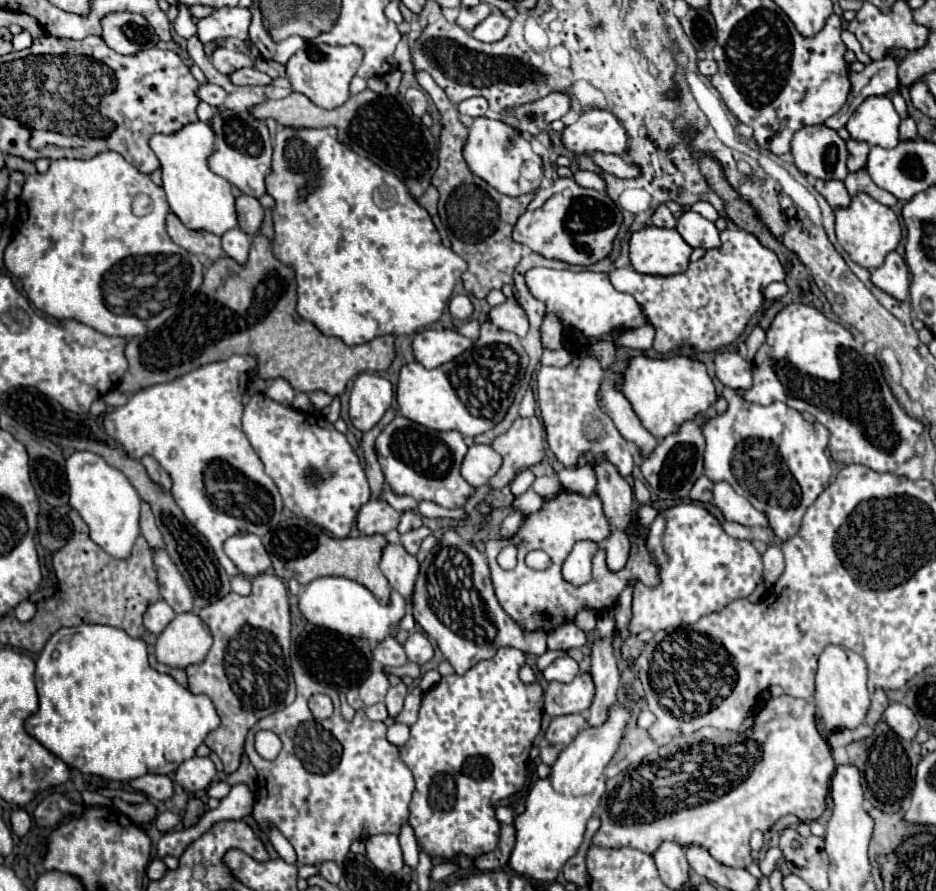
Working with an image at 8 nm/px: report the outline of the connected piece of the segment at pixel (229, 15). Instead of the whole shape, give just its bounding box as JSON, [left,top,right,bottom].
[197,6,259,58]

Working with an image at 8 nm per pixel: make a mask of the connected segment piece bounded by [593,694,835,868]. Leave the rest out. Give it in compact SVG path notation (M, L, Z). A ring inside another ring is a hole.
M783 694L771 698L757 714L753 728L743 734L701 728L691 736L679 738L677 746L669 744L659 748L649 754L639 768L625 770L607 780L607 792L595 810L601 826L593 836L593 844L601 848L629 846L653 854L663 840L679 842L681 846L695 842L705 846L715 860L727 866L749 868L749 838L755 830L769 830L785 814L795 814L801 822L811 822L827 808L829 780L835 772L835 764L827 740L817 732L815 714L815 704Z

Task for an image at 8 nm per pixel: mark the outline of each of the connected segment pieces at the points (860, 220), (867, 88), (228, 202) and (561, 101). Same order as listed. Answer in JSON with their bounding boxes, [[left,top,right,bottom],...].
[[835,192,901,270],[825,58,897,130],[149,122,237,236],[507,92,571,134]]

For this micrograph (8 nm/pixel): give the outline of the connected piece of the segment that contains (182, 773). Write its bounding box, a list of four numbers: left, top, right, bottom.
[175,756,217,792]

